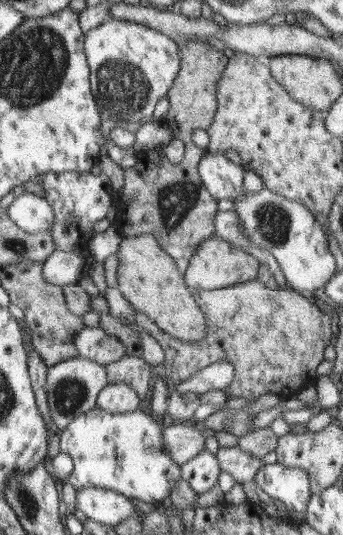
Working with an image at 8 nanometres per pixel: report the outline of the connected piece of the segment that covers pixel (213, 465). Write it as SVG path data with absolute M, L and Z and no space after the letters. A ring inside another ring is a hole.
M203 449L180 465L182 479L197 493L207 492L218 481L220 468L216 456Z

